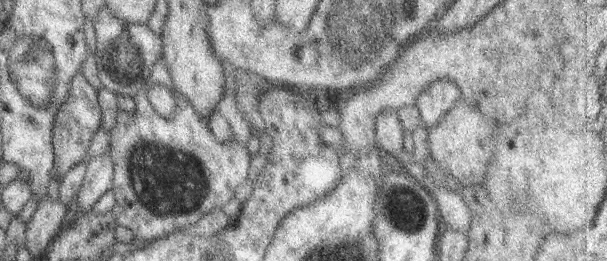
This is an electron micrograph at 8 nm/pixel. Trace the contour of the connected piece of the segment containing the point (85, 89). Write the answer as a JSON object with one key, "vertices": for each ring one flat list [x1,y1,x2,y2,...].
{"vertices":[[81,72,71,78,67,98,57,109,53,120,53,136,51,138,54,155,53,170,55,178,61,180,71,167,86,159,86,153,100,126,100,108,96,97,96,90,85,81]]}

